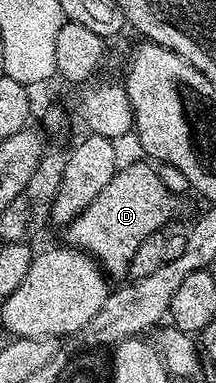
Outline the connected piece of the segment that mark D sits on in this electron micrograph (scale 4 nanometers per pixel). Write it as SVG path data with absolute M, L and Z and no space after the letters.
M143 162L116 169L113 180L97 192L97 200L82 210L65 230L66 245L90 254L111 280L123 280L130 275L137 248L141 248L149 236L160 233L163 225L179 210L178 200L171 195L172 187L162 183L154 165Z

